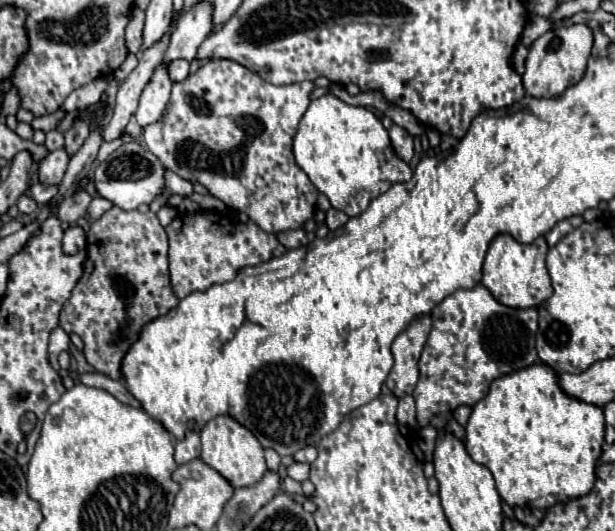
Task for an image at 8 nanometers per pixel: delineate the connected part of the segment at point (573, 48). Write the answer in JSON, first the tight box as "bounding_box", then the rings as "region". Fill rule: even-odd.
{"bounding_box":[522,24,592,98],"region":[[[570,24],[552,28],[546,34],[542,34],[528,52],[526,58],[526,72],[522,76],[524,90],[532,98],[556,98],[560,96],[568,86],[578,84],[586,72],[586,64],[590,58],[592,48],[592,30],[584,24]]]}

